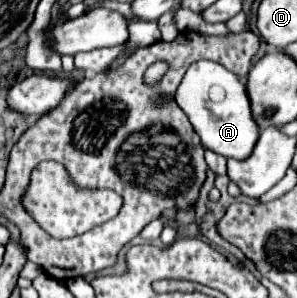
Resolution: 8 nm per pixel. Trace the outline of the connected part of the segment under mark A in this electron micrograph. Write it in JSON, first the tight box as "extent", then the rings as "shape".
{"extent":[176,60,260,160],"shape":[[[212,60],[194,62],[176,90],[176,104],[188,116],[190,124],[202,140],[202,146],[206,146],[208,150],[236,160],[248,158],[254,150],[254,144],[260,136],[260,128],[252,118],[246,86],[236,74],[232,74],[224,66]]]}

